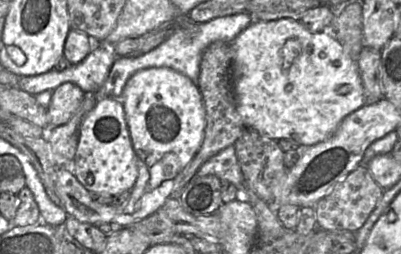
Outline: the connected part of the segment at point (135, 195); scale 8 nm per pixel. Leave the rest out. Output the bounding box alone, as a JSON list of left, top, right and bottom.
[56,67,206,227]

